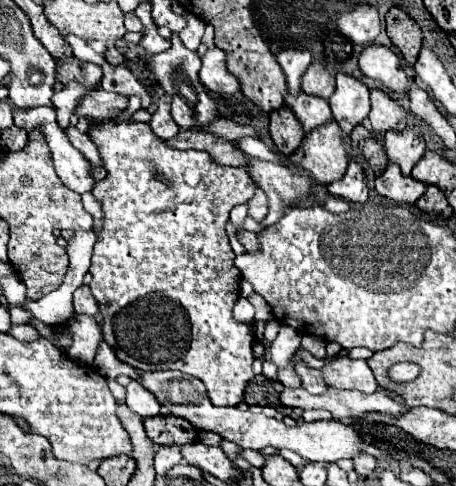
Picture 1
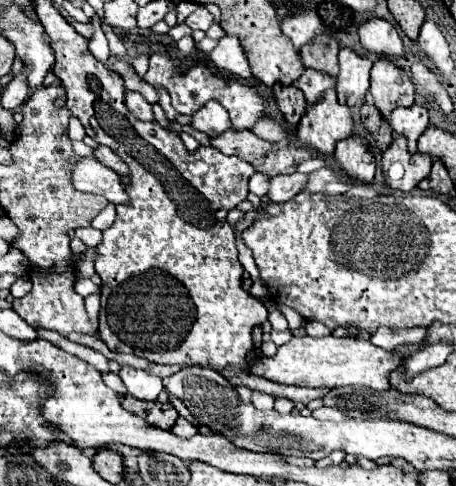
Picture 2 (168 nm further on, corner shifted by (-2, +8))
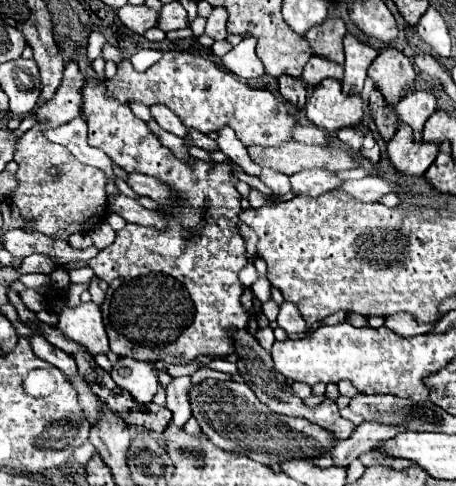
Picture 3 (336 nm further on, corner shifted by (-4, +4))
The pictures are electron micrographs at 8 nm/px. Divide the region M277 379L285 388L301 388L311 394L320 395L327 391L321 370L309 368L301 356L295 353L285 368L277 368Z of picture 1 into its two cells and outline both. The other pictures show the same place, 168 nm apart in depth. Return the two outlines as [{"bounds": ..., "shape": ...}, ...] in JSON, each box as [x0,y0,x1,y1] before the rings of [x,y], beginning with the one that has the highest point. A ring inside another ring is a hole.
[{"bounds":[295,353,327,395],"shape":[[[295,353],[295,371],[302,379],[303,387],[307,392],[320,395],[327,391],[327,384],[323,380],[321,370],[309,368],[298,353]]]},{"bounds":[277,357,303,388],"shape":[[[295,357],[291,358],[285,368],[277,368],[277,379],[285,388],[301,388],[303,387],[302,379],[295,371]]]}]

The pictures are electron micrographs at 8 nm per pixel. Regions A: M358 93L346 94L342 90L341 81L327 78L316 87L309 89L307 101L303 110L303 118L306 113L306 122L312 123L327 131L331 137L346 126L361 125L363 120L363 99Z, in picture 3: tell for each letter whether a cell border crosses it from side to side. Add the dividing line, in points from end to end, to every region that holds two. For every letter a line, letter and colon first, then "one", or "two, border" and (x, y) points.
A: one

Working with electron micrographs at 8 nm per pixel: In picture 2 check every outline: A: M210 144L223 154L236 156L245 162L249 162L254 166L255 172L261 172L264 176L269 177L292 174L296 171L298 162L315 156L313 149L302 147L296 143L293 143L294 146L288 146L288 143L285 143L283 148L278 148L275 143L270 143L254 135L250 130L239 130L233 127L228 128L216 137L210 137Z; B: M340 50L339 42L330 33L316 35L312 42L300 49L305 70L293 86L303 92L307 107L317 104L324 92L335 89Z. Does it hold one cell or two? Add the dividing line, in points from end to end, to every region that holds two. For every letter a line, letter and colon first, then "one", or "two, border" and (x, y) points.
A: one
B: two, border (305, 69), (317, 69), (334, 77)

